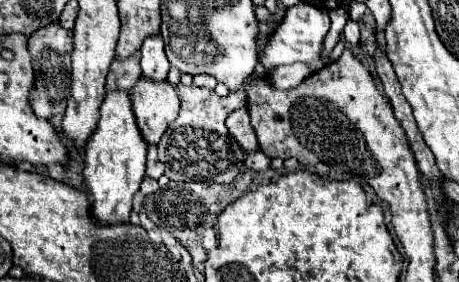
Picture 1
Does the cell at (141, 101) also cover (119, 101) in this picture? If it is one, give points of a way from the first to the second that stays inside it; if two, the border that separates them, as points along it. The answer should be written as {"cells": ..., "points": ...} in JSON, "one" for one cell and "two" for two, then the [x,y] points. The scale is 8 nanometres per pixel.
{"cells":"two","points":[[129,91],[132,99],[132,110],[134,111],[138,128],[140,128],[140,132],[147,145]]}

